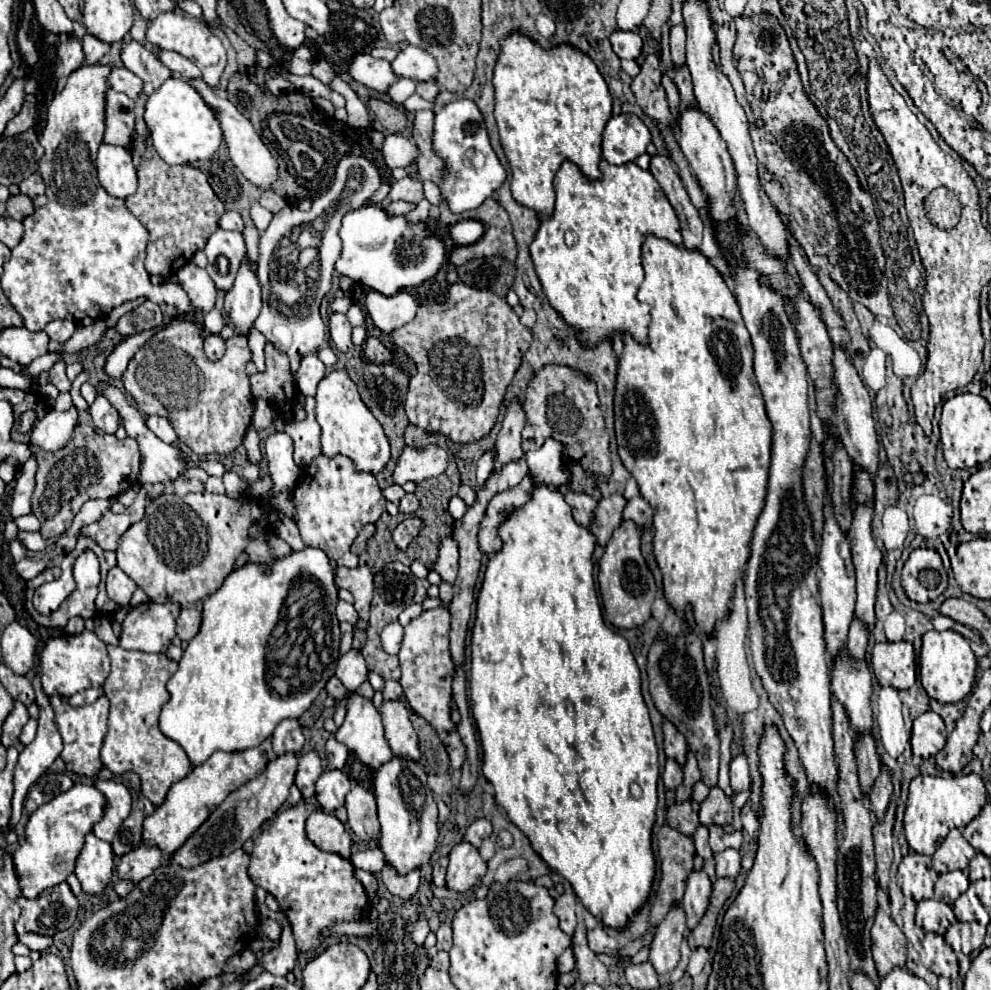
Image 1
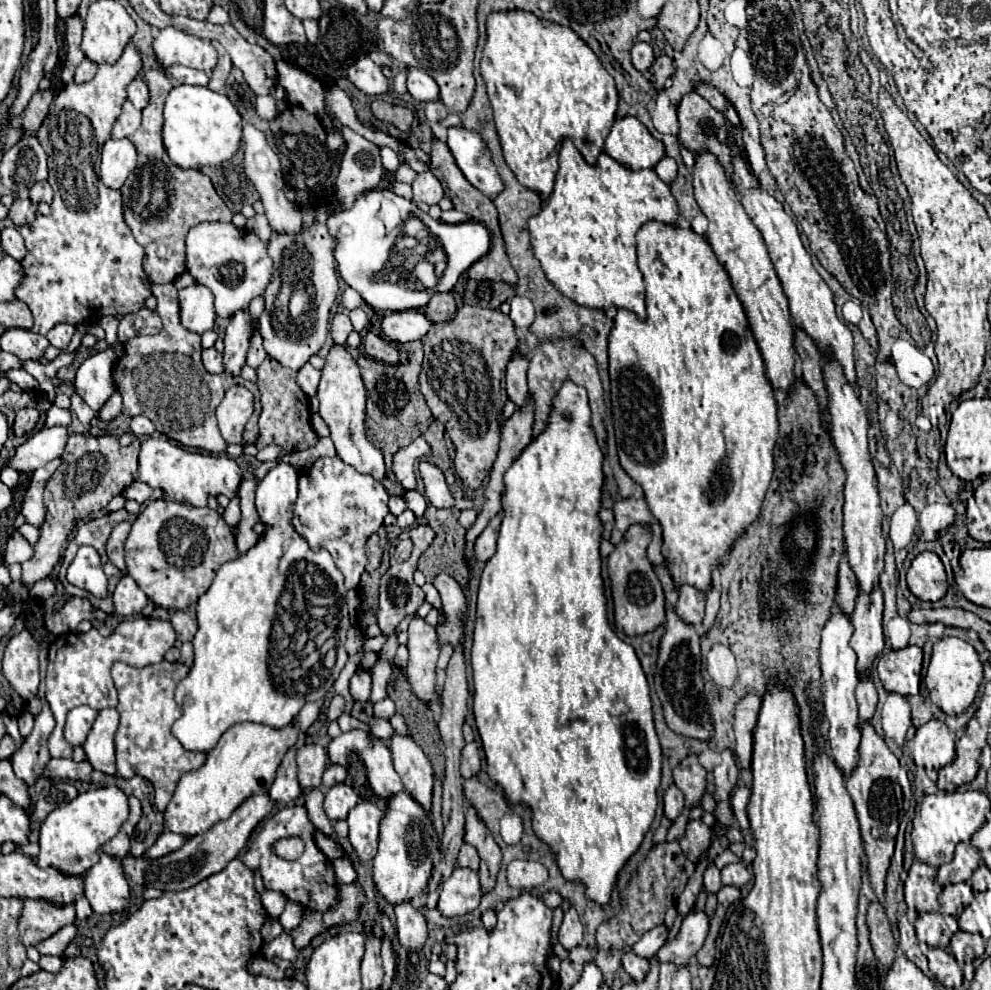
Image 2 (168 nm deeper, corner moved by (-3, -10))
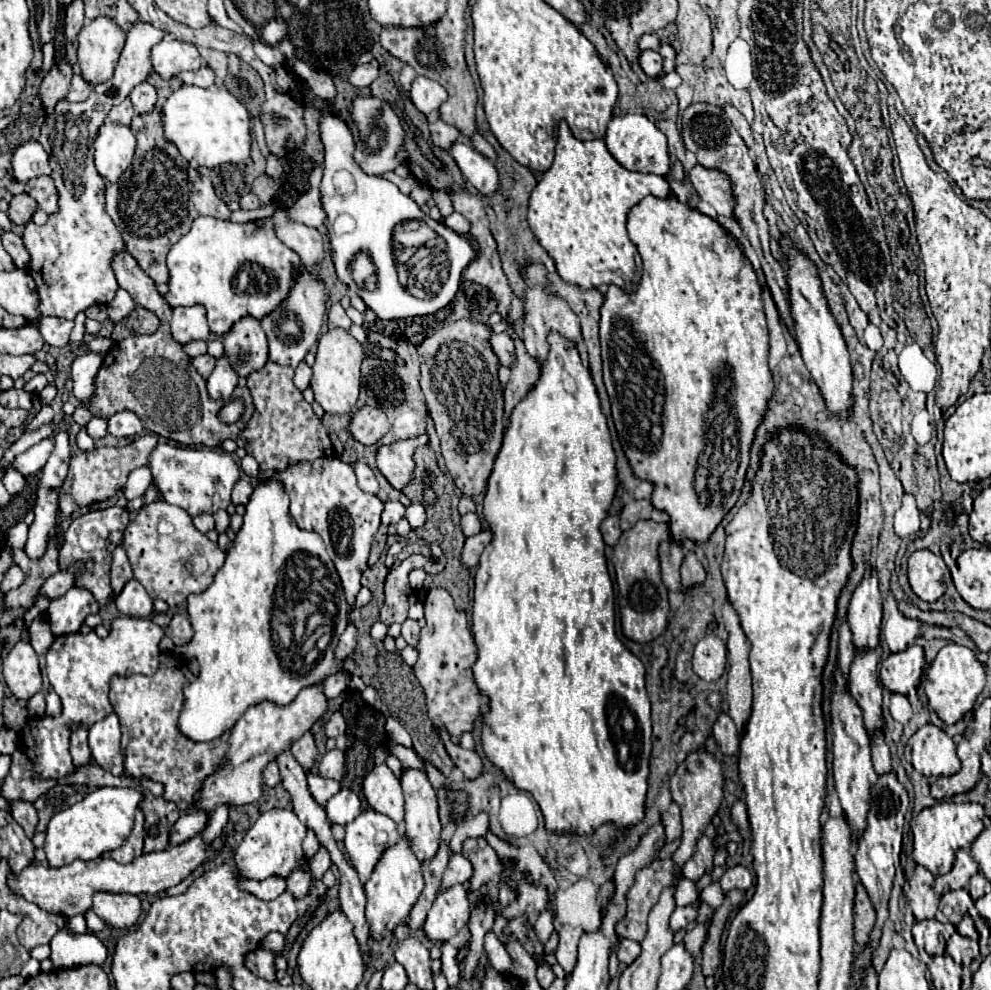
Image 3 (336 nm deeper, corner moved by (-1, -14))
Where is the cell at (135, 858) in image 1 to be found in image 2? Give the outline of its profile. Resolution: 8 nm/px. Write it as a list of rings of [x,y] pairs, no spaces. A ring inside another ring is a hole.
[[[164,831],[160,835],[160,839],[154,843],[154,847],[150,847],[144,857],[152,857],[152,859],[164,857],[166,853],[172,853],[172,851],[180,849],[186,843],[186,839],[188,839],[186,835],[178,835],[178,833],[172,833],[172,831]]]

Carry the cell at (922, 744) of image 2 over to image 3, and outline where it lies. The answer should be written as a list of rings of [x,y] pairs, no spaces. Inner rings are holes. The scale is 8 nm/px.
[[[932,723],[918,729],[908,740],[905,749],[914,769],[926,777],[954,775],[960,771],[954,741]]]

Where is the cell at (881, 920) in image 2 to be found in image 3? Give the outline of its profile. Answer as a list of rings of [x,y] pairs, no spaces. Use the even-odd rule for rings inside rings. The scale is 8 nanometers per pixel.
[[[858,883],[856,901],[854,901],[854,939],[858,945],[866,943],[866,939],[870,939],[874,919],[876,919],[876,911],[866,895],[866,889],[862,887],[862,883]]]

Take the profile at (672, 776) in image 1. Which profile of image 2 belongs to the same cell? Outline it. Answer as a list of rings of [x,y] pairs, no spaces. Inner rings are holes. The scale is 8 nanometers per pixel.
[[[670,785],[664,795],[664,815],[674,823],[684,809],[684,795],[676,785]]]

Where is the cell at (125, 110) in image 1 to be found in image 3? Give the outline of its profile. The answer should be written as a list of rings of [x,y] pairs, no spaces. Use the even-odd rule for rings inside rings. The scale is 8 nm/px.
[[[128,97],[108,113],[108,119],[112,123],[122,123],[126,127],[132,123],[132,117],[134,117],[134,111],[132,111],[132,103]]]

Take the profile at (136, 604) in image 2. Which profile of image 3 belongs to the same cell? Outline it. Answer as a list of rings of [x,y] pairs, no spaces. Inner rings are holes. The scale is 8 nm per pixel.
[[[136,579],[124,585],[120,595],[116,595],[114,603],[120,613],[130,617],[148,617],[152,613],[152,599]]]

